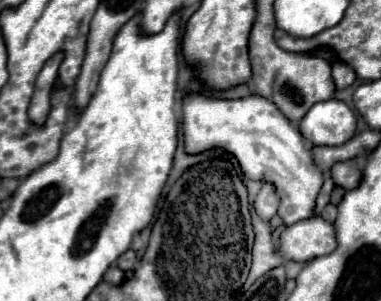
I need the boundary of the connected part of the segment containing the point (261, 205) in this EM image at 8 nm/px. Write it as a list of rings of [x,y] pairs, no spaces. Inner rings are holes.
[[[264,182],[262,190],[258,192],[256,200],[254,200],[254,208],[256,208],[256,214],[260,218],[266,218],[270,220],[276,212],[278,212],[278,204],[280,204],[280,196],[274,188],[272,182]]]

